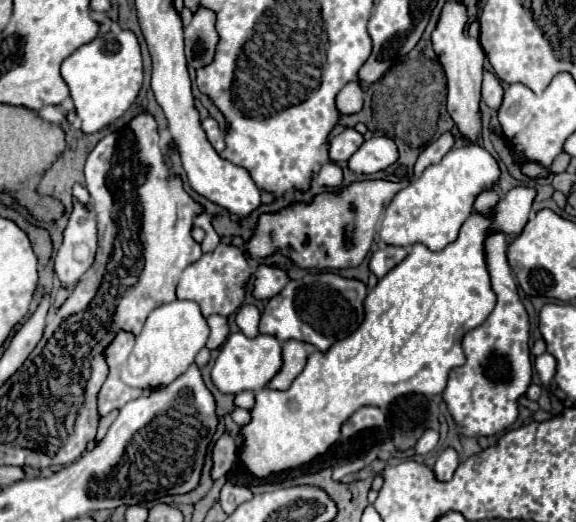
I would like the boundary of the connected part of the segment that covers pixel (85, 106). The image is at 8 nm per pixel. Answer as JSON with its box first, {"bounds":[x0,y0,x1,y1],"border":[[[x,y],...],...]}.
{"bounds":[61,30,143,134],"border":[[[131,30],[97,36],[93,42],[77,48],[61,64],[61,76],[69,86],[75,110],[83,122],[83,132],[91,134],[113,124],[129,110],[143,84],[143,64],[137,36]]]}

